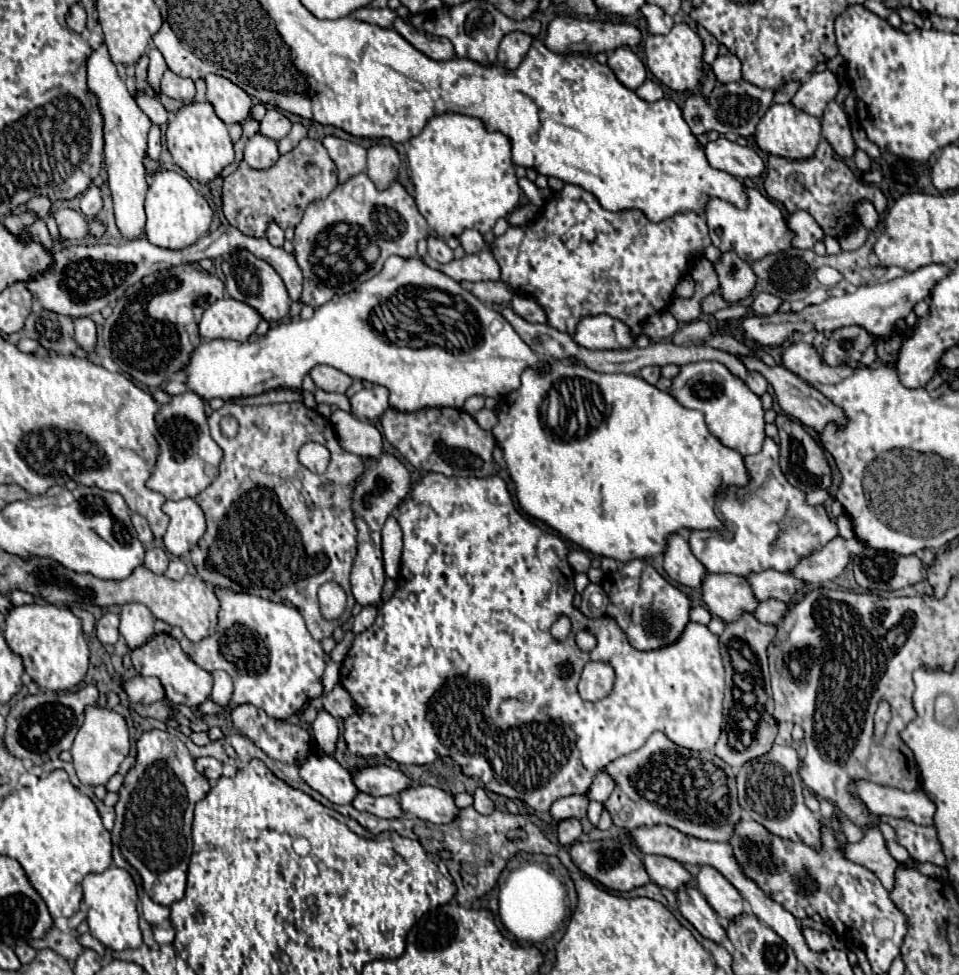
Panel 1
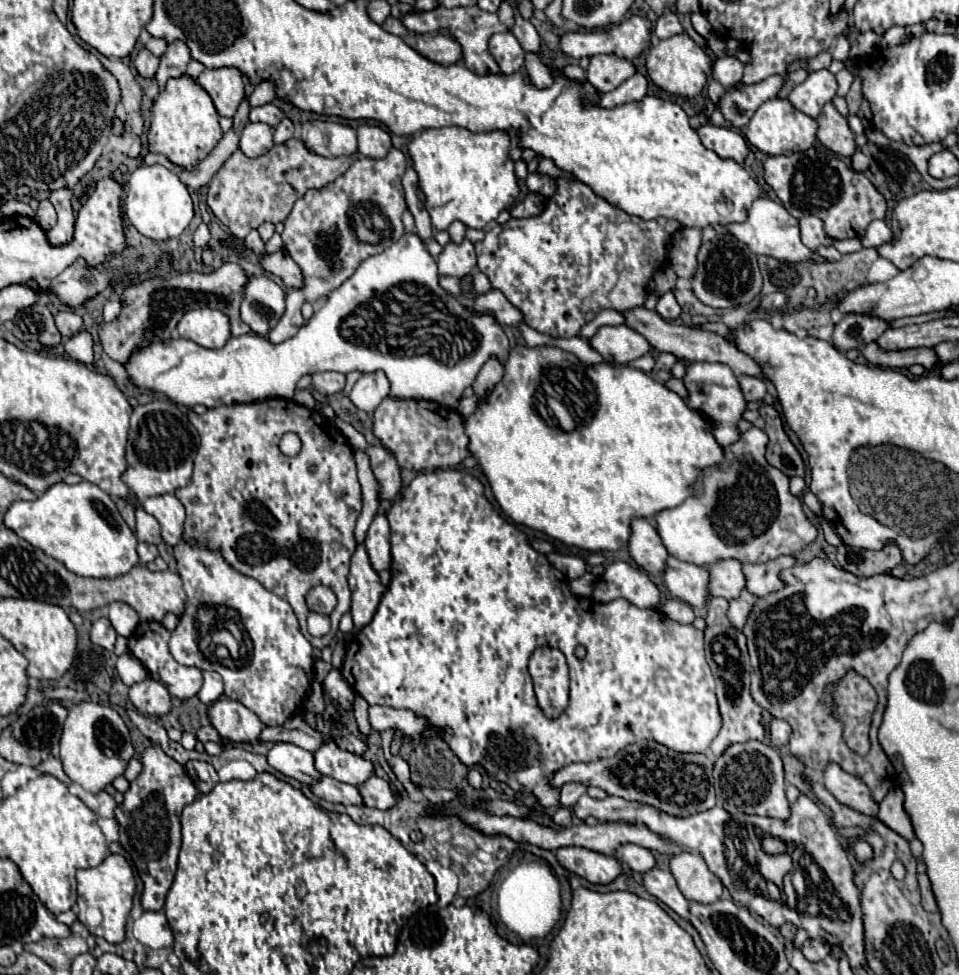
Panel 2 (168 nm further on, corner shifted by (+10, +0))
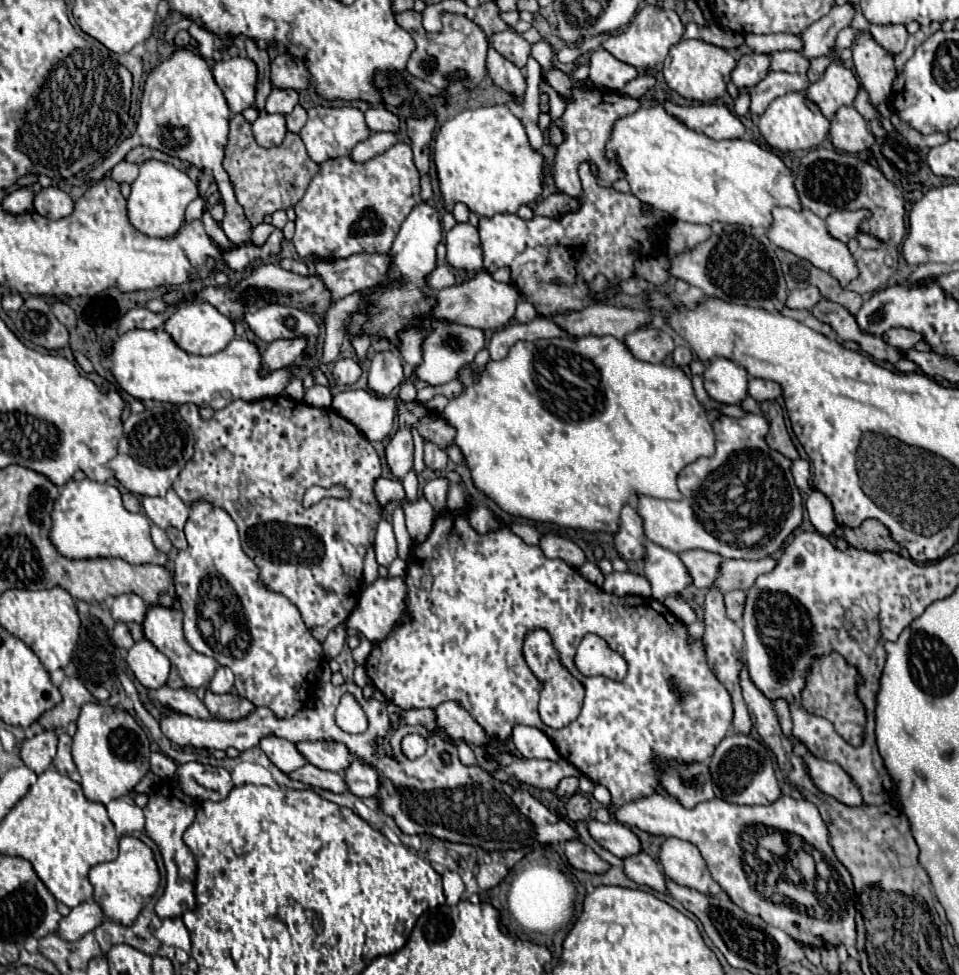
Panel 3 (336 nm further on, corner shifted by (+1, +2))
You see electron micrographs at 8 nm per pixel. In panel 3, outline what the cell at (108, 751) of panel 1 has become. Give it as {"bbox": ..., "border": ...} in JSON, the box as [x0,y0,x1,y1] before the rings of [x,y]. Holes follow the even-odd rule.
{"bbox":[72,703,150,803],"border":[[[86,703],[80,709],[78,731],[72,739],[72,759],[82,777],[84,795],[90,801],[108,803],[134,789],[150,769],[150,741],[136,719],[118,707]]]}

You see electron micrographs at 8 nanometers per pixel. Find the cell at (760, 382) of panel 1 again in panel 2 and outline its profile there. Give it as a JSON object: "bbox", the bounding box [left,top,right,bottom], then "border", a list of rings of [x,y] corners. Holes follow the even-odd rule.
{"bbox":[739,375,767,401],"border":[[[745,375],[739,379],[741,383],[741,391],[745,395],[747,401],[761,401],[767,393],[767,387],[765,387],[765,381],[761,377],[751,377],[751,375]]]}

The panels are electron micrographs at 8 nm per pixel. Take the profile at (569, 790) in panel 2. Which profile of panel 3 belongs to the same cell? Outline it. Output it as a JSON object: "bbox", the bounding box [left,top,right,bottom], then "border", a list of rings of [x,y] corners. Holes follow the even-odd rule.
{"bbox":[558,777,578,797],"border":[[[576,777],[562,779],[558,785],[558,795],[564,797],[564,795],[574,795],[574,793],[578,793],[578,779]]]}

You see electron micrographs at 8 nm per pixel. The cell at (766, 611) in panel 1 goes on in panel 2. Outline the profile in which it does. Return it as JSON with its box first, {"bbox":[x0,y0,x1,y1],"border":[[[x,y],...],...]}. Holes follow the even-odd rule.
{"bbox":[727,589,757,629],"border":[[[743,589],[737,599],[731,599],[731,601],[729,601],[727,617],[729,617],[729,621],[731,621],[737,629],[743,629],[743,625],[745,625],[745,621],[747,621],[747,615],[749,615],[753,603],[755,603],[755,599],[757,599],[757,597],[753,597],[749,591]]]}

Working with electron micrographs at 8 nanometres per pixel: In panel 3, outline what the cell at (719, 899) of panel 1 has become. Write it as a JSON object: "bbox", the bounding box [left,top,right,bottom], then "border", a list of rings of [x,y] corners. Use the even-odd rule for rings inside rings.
{"bbox":[660,837,720,895],"border":[[[668,837],[660,849],[660,865],[666,877],[678,885],[696,889],[706,895],[720,893],[720,885],[712,879],[698,847],[688,841]]]}

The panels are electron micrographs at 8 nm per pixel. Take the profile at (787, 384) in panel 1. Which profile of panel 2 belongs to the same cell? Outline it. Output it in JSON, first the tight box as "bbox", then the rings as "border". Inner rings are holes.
{"bbox":[623,307,763,377],"border":[[[645,307],[629,309],[629,311],[623,313],[623,317],[625,317],[625,325],[631,327],[633,331],[641,333],[657,351],[673,353],[677,359],[683,359],[683,361],[717,361],[717,363],[725,363],[725,365],[729,365],[735,371],[735,375],[747,373],[747,375],[763,377],[761,375],[761,367],[751,357],[741,353],[735,345],[727,343],[721,335],[715,335],[715,333],[709,333],[709,331],[697,331],[697,329],[679,325],[679,323],[663,321],[657,311],[649,311]]]}

